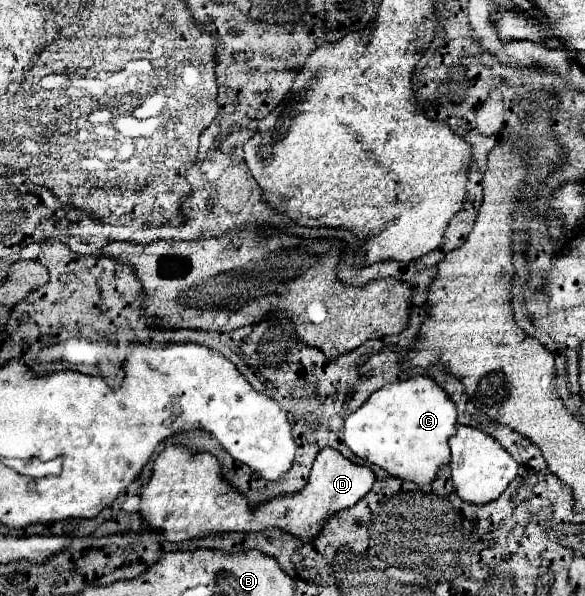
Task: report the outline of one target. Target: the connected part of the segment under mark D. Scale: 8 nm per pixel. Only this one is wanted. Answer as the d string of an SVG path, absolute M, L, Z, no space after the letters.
M169 444L155 462L153 476L141 492L139 512L149 528L165 532L165 538L171 542L199 538L209 532L259 532L267 526L277 526L307 542L317 536L331 514L351 508L377 480L369 466L351 462L335 448L323 448L313 462L305 488L297 492L297 496L275 496L259 506L251 506L249 500L221 476L221 462L211 452L193 452L187 446Z

